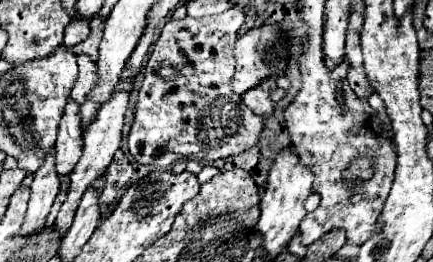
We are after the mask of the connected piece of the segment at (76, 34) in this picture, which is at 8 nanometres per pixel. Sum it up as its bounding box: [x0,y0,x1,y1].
[64,19,90,47]

